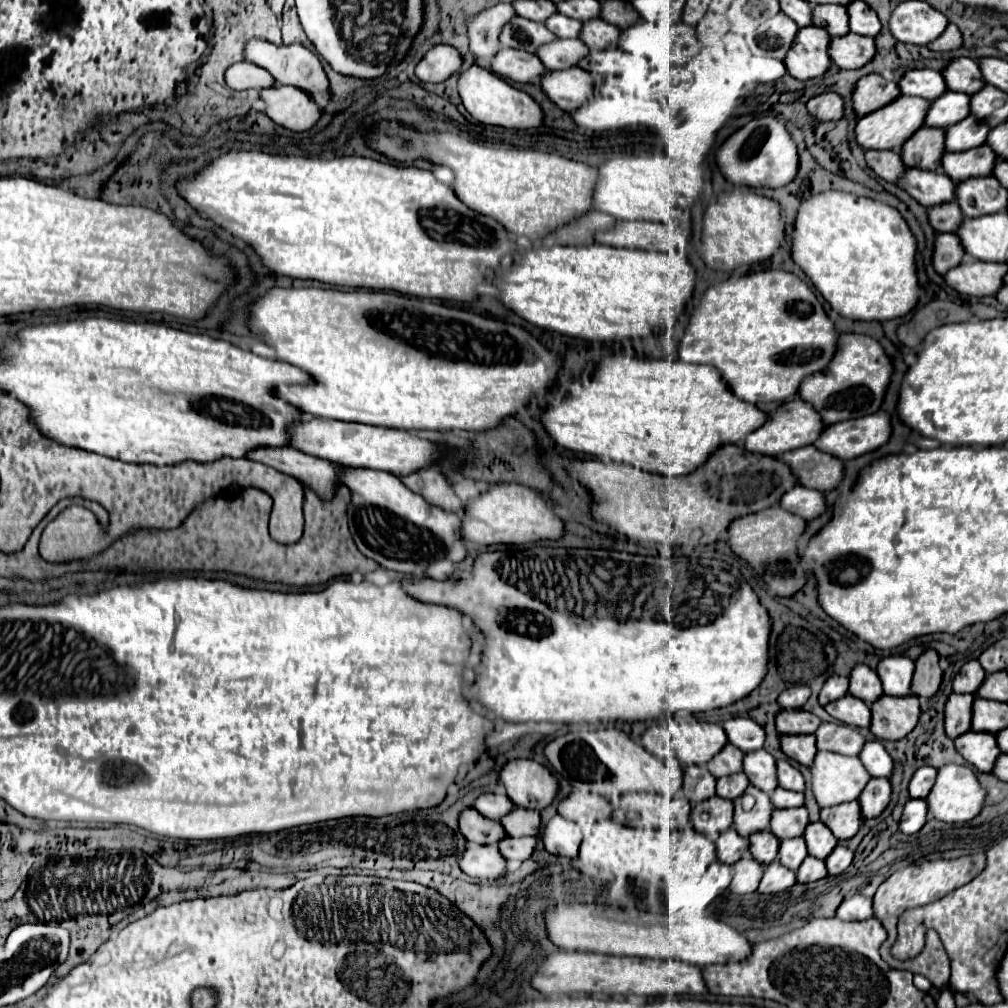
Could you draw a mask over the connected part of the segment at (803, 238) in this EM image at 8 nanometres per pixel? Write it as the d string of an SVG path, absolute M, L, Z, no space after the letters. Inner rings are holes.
M821 191L803 199L791 237L791 259L805 271L823 299L847 319L885 321L911 311L919 299L915 275L915 239L897 209L879 201L863 199L841 191Z

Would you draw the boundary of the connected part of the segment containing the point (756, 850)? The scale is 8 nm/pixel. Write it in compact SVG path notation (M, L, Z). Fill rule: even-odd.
M759 831L759 833L751 833L747 837L749 841L749 853L753 855L753 859L757 859L759 863L767 863L773 861L777 857L777 849L779 849L779 839L769 833L769 831Z

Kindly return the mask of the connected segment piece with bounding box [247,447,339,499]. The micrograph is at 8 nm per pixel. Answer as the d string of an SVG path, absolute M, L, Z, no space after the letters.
M257 447L247 453L247 459L265 463L287 475L295 475L297 481L309 485L311 489L315 489L315 493L319 493L325 499L333 497L333 489L337 485L335 469L339 465L331 461L299 453L291 447Z

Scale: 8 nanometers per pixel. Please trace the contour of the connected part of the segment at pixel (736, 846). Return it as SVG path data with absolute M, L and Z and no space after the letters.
M727 829L727 831L723 831L723 833L717 837L715 847L717 847L717 859L719 859L721 863L731 865L731 863L735 863L735 861L741 857L741 853L747 849L747 841L745 841L743 837L739 837L739 835L735 833L735 829Z

